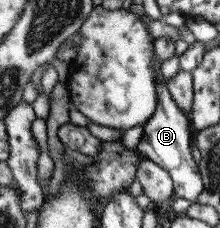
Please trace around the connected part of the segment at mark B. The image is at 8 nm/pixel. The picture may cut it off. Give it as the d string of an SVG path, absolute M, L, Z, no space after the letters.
M156 58L152 63L154 68L154 89L156 103L152 115L145 121L142 130L142 138L137 143L136 151L141 159L153 161L164 171L168 172L173 183L173 197L182 198L196 204L196 199L202 191L202 180L197 165L190 156L192 148L193 131L189 129L187 118L181 109L172 101L171 95L167 90L165 79L160 73L161 61Z

